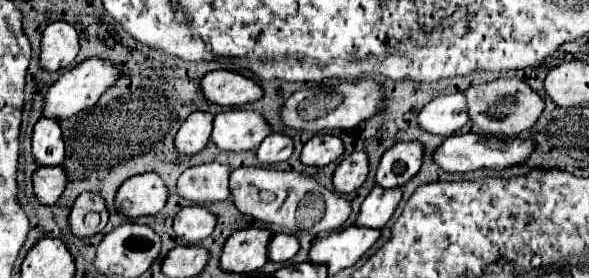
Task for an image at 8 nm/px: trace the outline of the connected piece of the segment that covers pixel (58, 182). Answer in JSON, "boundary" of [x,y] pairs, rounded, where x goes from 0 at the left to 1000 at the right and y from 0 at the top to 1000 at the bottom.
{"boundary":[[[65,601],[58,622],[58,694],[75,737],[92,737],[112,673],[112,608],[98,601]]]}

